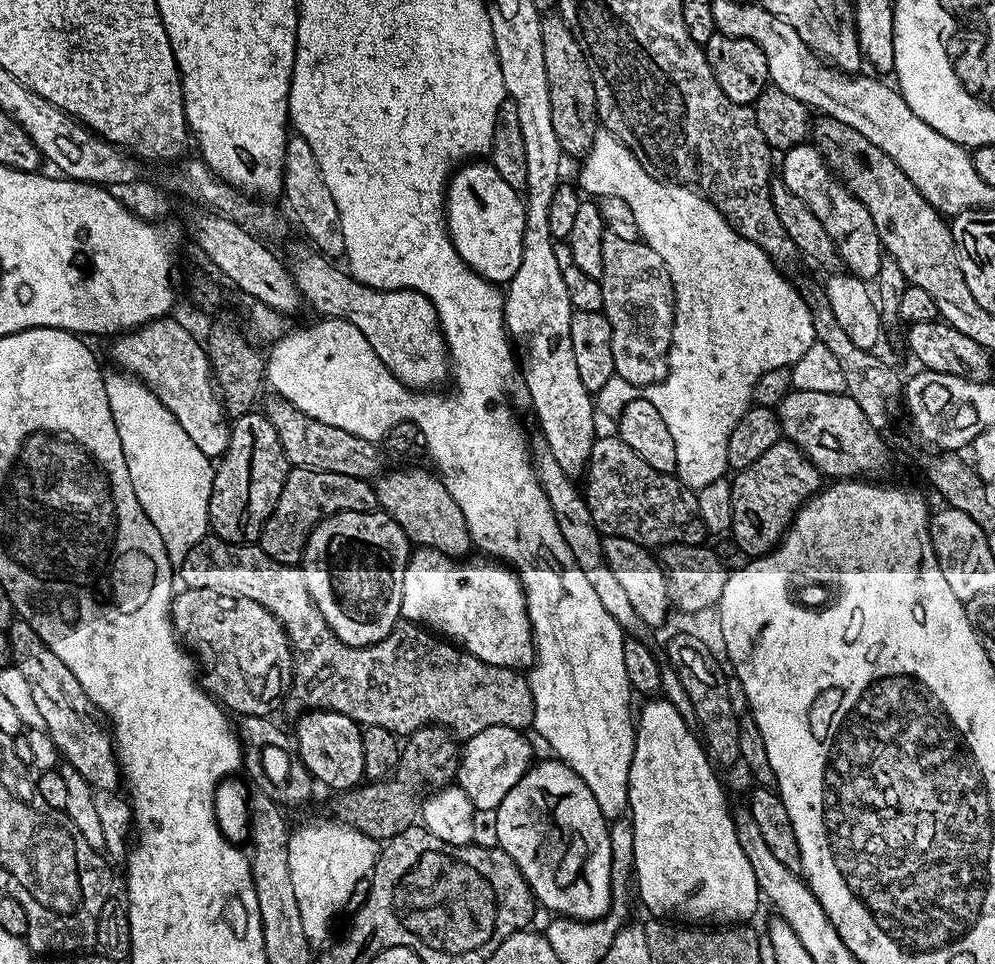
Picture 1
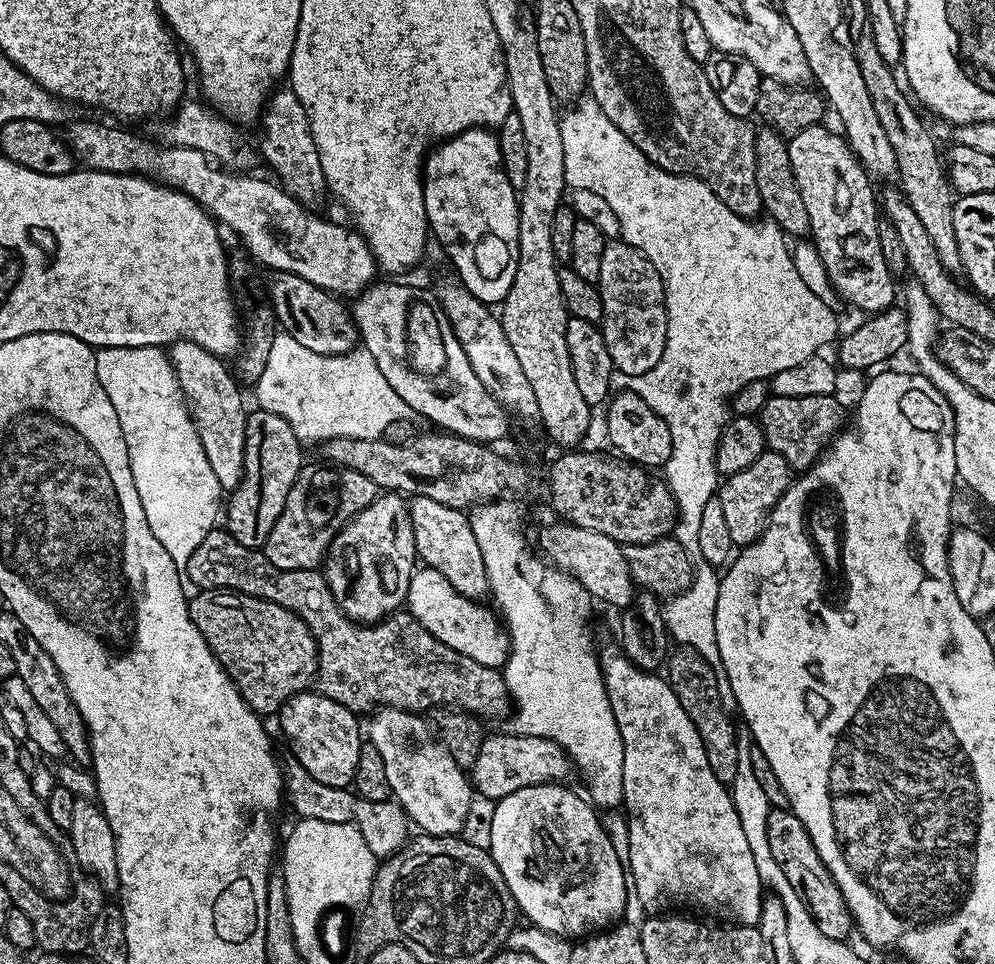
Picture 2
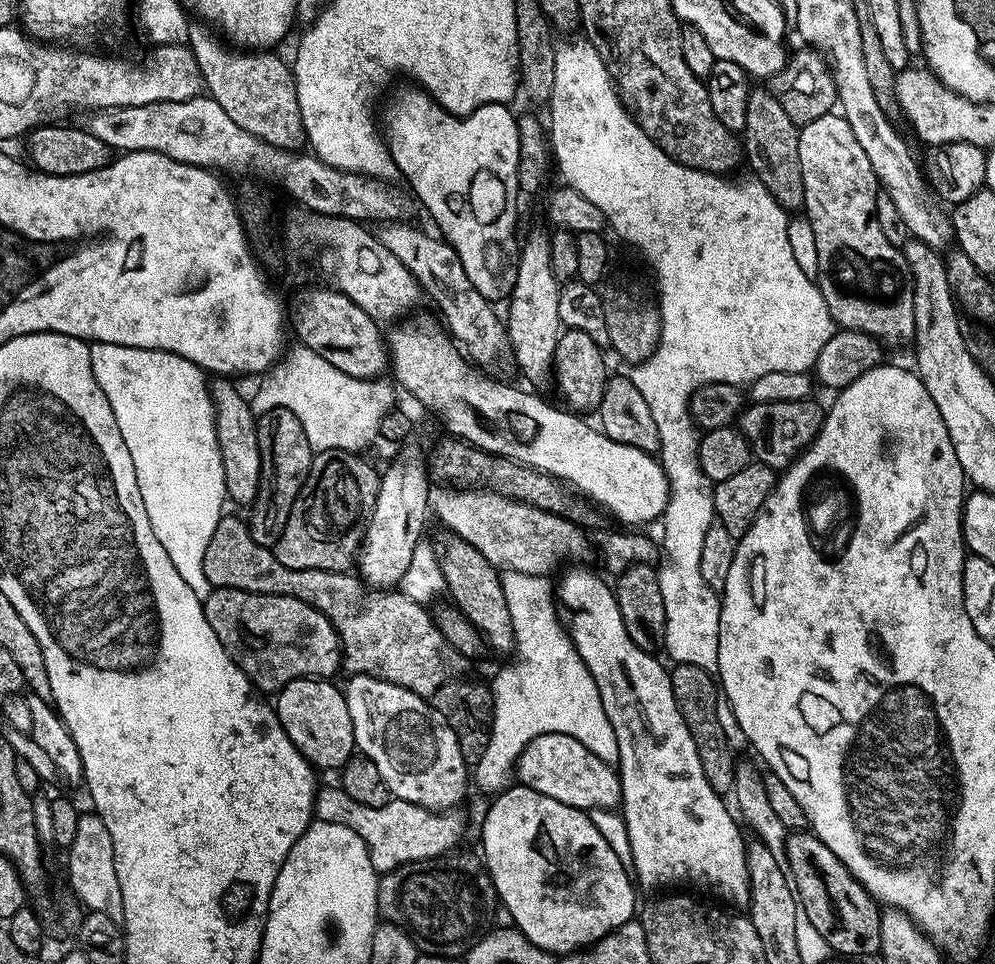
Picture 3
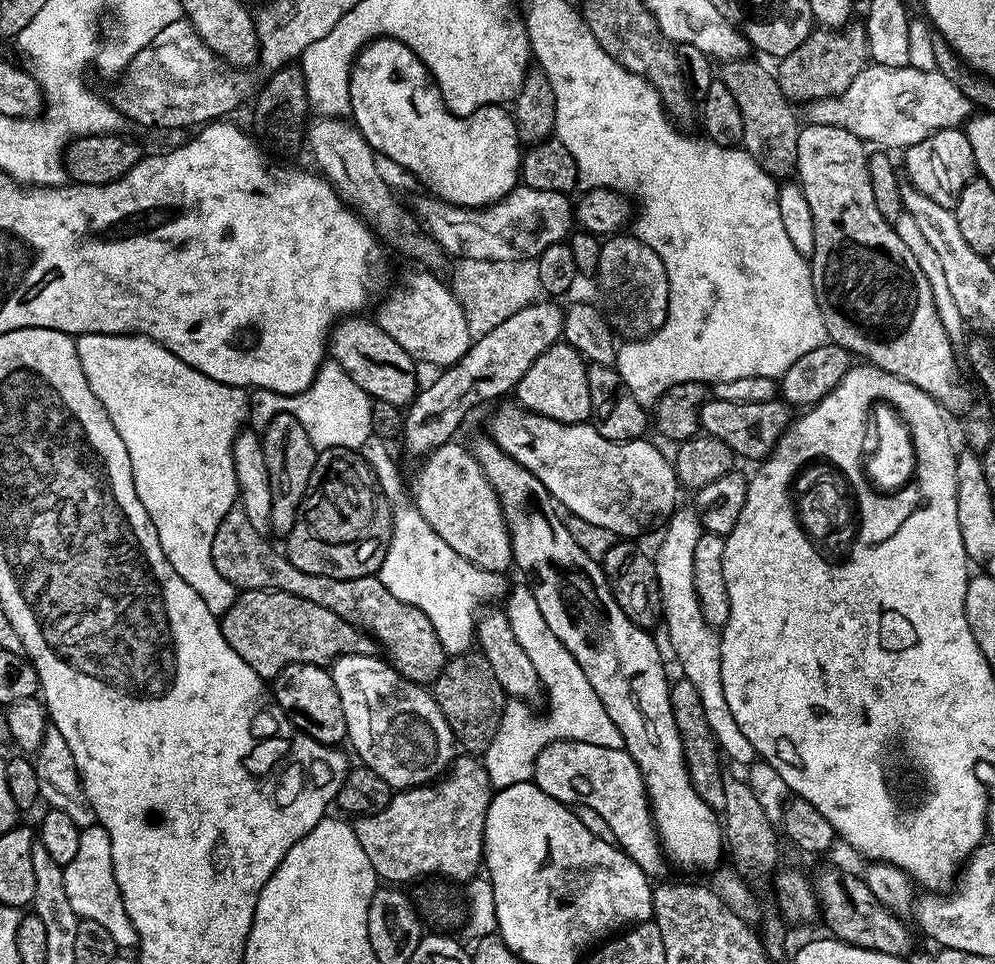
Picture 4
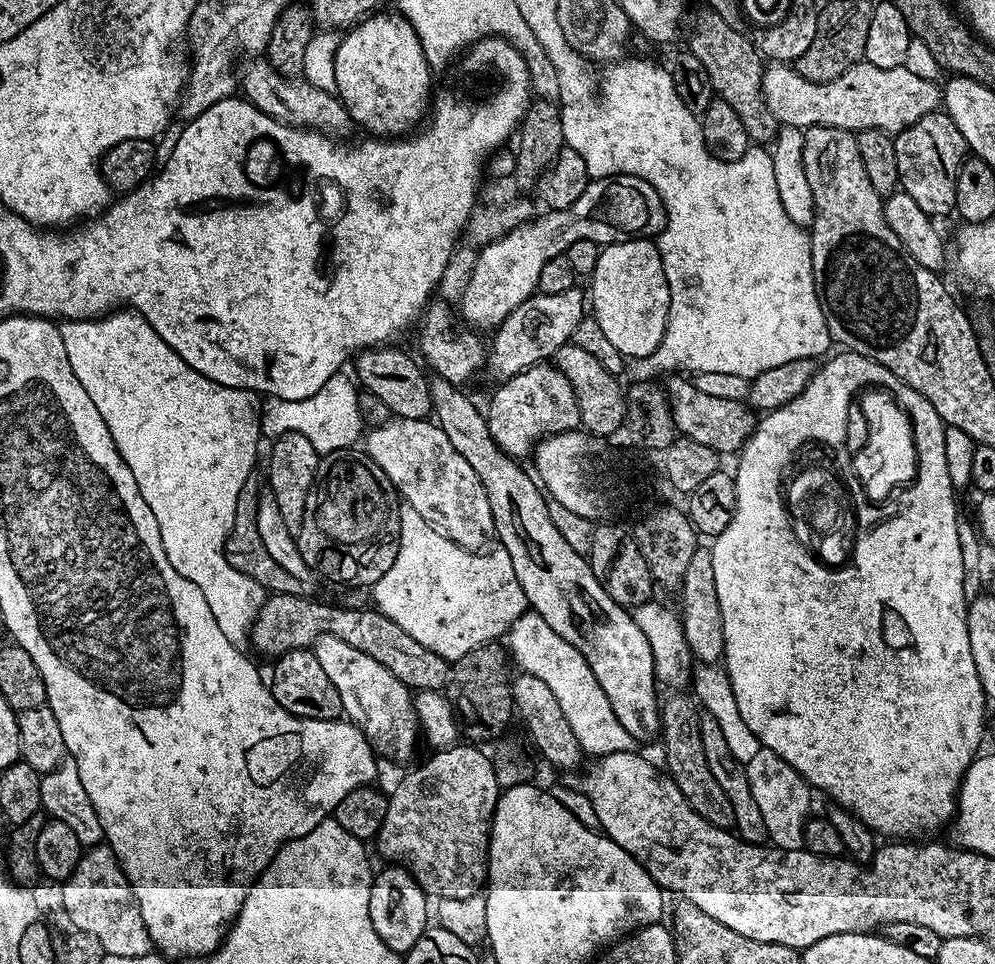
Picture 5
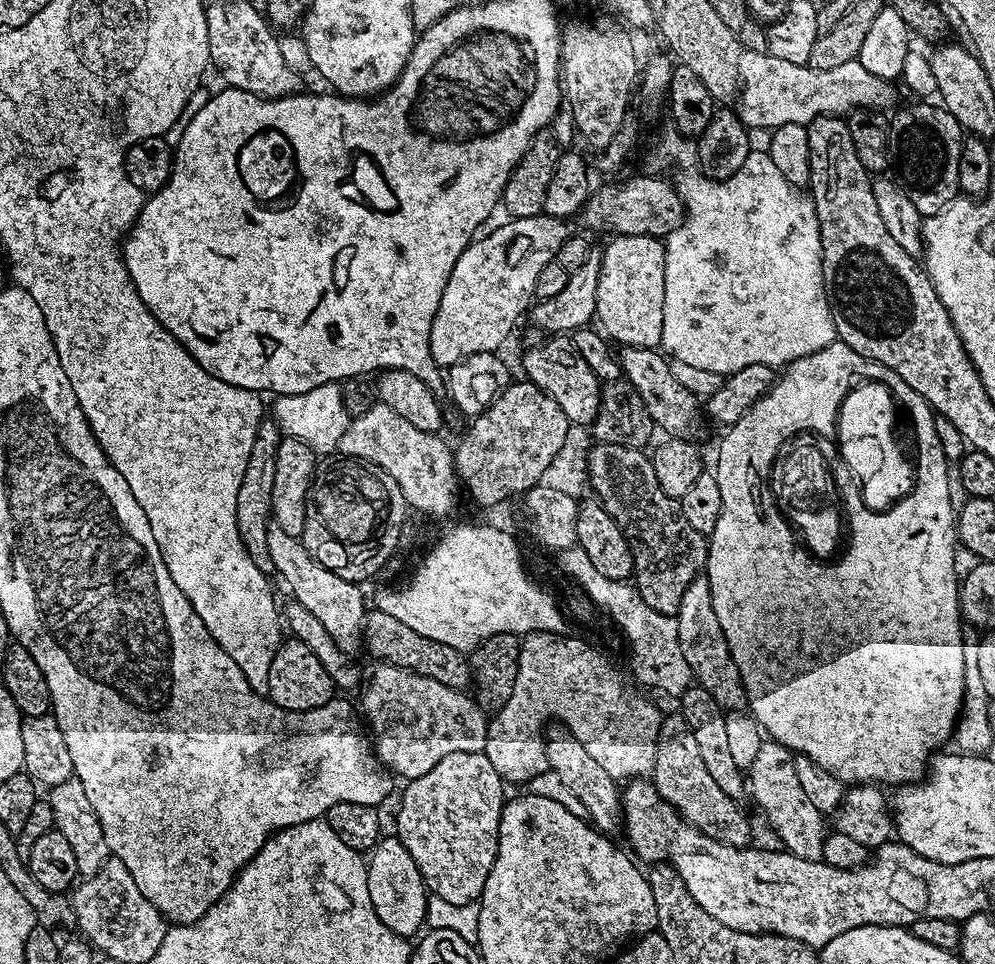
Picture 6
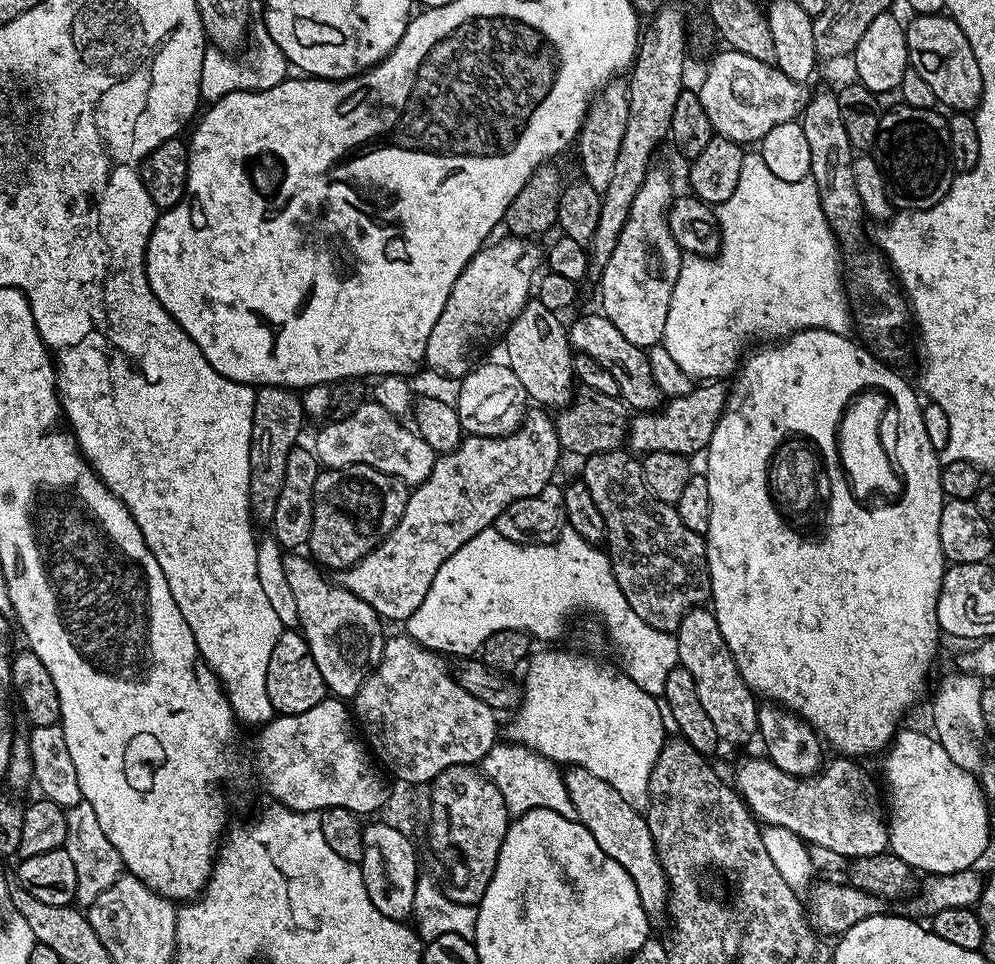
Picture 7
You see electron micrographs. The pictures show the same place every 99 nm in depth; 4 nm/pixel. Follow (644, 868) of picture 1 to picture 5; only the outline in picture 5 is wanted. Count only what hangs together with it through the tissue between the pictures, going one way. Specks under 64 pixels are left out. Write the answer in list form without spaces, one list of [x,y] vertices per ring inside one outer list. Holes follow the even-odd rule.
[[[433,375],[428,385],[432,395],[432,412],[435,423],[439,424],[442,434],[450,438],[450,446],[470,462],[474,474],[482,482],[486,490],[486,498],[490,498],[490,514],[494,514],[494,526],[496,527],[495,539],[499,547],[510,554],[514,562],[514,574],[518,574],[518,586],[522,586],[522,594],[526,594],[528,606],[544,619],[546,626],[554,630],[594,670],[594,678],[598,678],[598,686],[602,686],[602,694],[610,702],[618,722],[626,726],[626,730],[632,735],[633,741],[657,739],[660,732],[661,705],[656,704],[656,688],[658,681],[654,670],[654,656],[650,654],[650,642],[646,642],[646,634],[638,630],[638,622],[635,615],[629,609],[624,608],[606,590],[602,590],[602,582],[594,578],[594,570],[588,564],[588,557],[578,554],[562,534],[558,534],[558,526],[554,526],[554,518],[550,518],[548,500],[542,491],[541,485],[534,479],[533,473],[523,468],[523,463],[517,462],[513,457],[505,454],[494,442],[488,429],[488,417],[480,408],[464,393],[463,387],[446,382],[442,377]]]

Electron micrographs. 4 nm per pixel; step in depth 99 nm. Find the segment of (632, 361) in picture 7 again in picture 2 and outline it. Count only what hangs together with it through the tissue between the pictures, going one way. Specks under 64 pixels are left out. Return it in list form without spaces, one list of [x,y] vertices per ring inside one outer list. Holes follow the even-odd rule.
[[[769,395],[758,417],[764,431],[765,445],[782,454],[793,470],[807,470],[820,459],[833,443],[834,437],[845,427],[844,408],[835,395],[814,398],[786,398]]]

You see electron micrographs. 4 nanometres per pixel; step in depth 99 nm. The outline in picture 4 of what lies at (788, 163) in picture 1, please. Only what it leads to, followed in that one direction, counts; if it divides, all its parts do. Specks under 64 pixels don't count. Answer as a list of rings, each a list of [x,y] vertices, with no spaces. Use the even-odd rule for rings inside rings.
[[[805,123],[798,134],[795,175],[798,177],[801,190],[805,192],[806,201],[809,202],[810,211],[813,214],[814,250],[810,257],[812,285],[816,295],[816,306],[822,310],[824,315],[828,340],[833,344],[842,346],[847,352],[852,353],[853,357],[863,358],[874,367],[886,370],[898,378],[918,386],[918,390],[922,390],[928,396],[933,396],[945,413],[964,412],[972,404],[972,392],[966,385],[956,384],[960,380],[960,364],[956,361],[955,350],[952,349],[954,341],[942,326],[942,318],[938,318],[938,310],[934,306],[934,294],[930,290],[930,282],[926,282],[926,274],[922,274],[922,266],[918,266],[918,258],[914,258],[914,254],[910,254],[910,246],[906,246],[906,242],[902,242],[902,238],[898,238],[895,227],[888,223],[881,211],[877,209],[877,203],[874,202],[871,189],[870,174],[867,170],[868,155],[865,141],[858,139],[854,134],[850,134],[850,130],[845,128]]]

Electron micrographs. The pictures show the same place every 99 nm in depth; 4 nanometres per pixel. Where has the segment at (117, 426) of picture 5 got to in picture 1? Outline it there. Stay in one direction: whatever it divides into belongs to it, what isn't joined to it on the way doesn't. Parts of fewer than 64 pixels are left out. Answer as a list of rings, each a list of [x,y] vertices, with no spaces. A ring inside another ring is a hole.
[[[119,370],[109,371],[104,377],[104,389],[114,414],[114,426],[118,426],[118,438],[122,438],[134,494],[138,494],[142,510],[150,522],[154,522],[154,530],[162,534],[166,554],[173,565],[178,566],[192,547],[209,535],[208,507],[216,477],[213,461],[190,442],[174,414],[170,414],[170,410],[166,410],[156,395],[135,376]]]

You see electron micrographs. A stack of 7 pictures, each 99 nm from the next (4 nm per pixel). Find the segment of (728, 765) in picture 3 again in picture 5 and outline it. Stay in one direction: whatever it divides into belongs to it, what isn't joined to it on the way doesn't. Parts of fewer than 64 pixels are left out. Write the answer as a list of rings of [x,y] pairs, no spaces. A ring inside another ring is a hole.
[[[672,694],[668,701],[663,701],[660,710],[660,732],[664,736],[664,760],[668,763],[667,775],[682,790],[686,802],[706,822],[719,828],[731,829],[735,822],[734,809],[726,798],[726,790],[718,786],[714,774],[710,774],[710,766],[706,763],[706,750],[702,746],[702,730],[700,729],[700,712],[698,704],[691,695]]]

